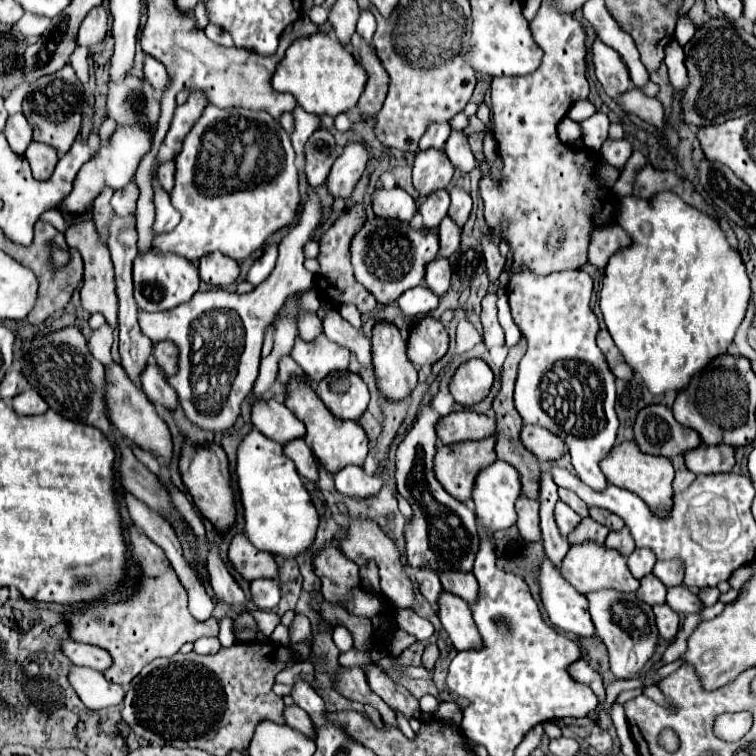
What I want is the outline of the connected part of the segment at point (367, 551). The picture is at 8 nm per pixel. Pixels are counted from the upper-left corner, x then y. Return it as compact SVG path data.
M352 520L350 528L342 532L342 552L346 558L354 560L358 566L364 566L370 558L376 560L380 568L380 586L382 594L396 606L396 608L412 608L414 600L414 582L406 576L404 566L400 562L400 552L394 546L394 540L382 532L382 528L374 520Z

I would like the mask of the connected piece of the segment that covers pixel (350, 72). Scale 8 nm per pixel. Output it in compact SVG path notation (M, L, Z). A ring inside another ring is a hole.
M318 32L290 44L280 64L276 64L270 84L278 92L290 92L306 112L318 116L328 114L334 118L356 106L366 84L366 72L348 52L348 48L342 46L332 34Z

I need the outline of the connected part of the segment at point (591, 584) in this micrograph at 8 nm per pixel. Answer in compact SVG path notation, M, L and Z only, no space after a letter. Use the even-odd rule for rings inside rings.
M584 542L578 546L570 546L560 574L580 592L580 594L588 594L594 590L602 590L602 588L614 588L620 592L636 592L638 590L638 580L630 574L628 566L626 566L626 558L622 554L618 554L616 550L608 550L604 544L594 544L594 542Z

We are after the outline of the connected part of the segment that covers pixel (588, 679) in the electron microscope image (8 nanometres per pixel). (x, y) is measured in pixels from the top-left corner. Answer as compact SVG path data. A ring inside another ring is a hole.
M580 658L580 660L572 662L568 666L568 672L570 672L570 676L574 680L588 684L592 688L592 692L598 696L598 700L604 700L604 682L602 682L602 676L596 670L592 670L586 660Z

